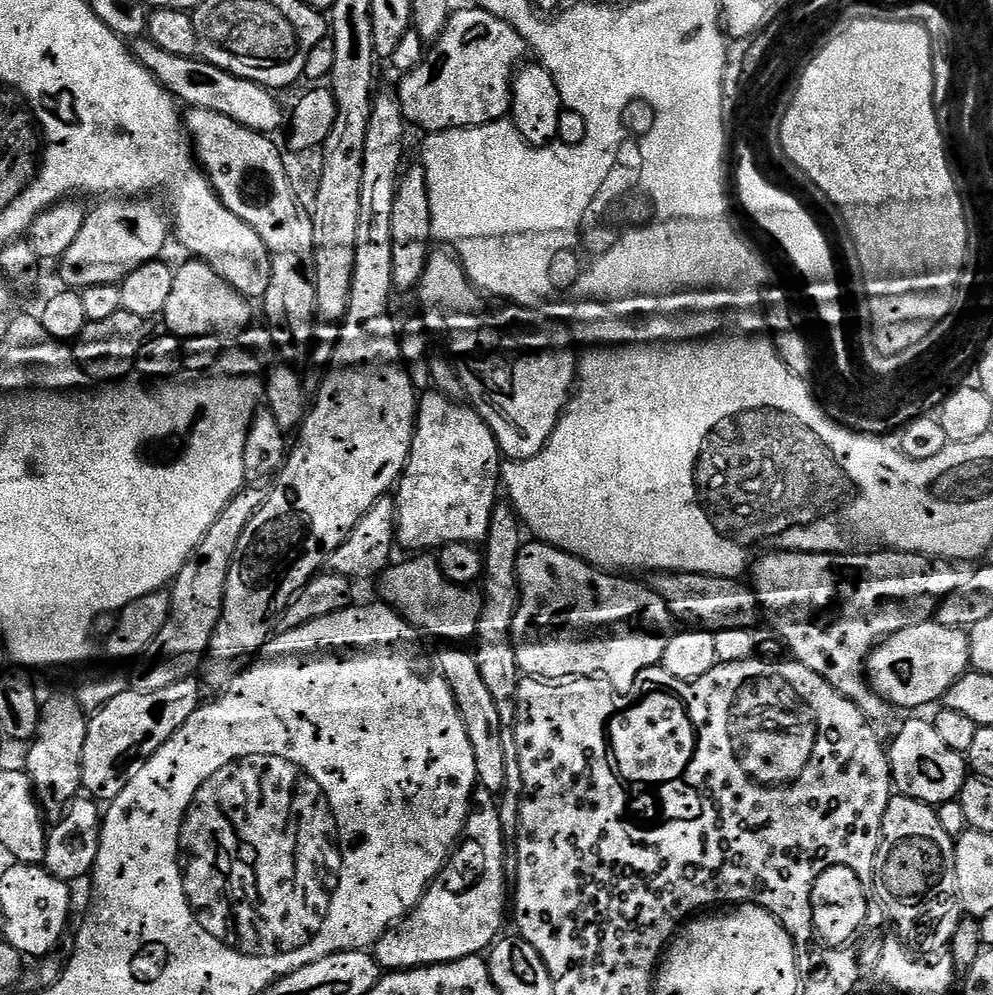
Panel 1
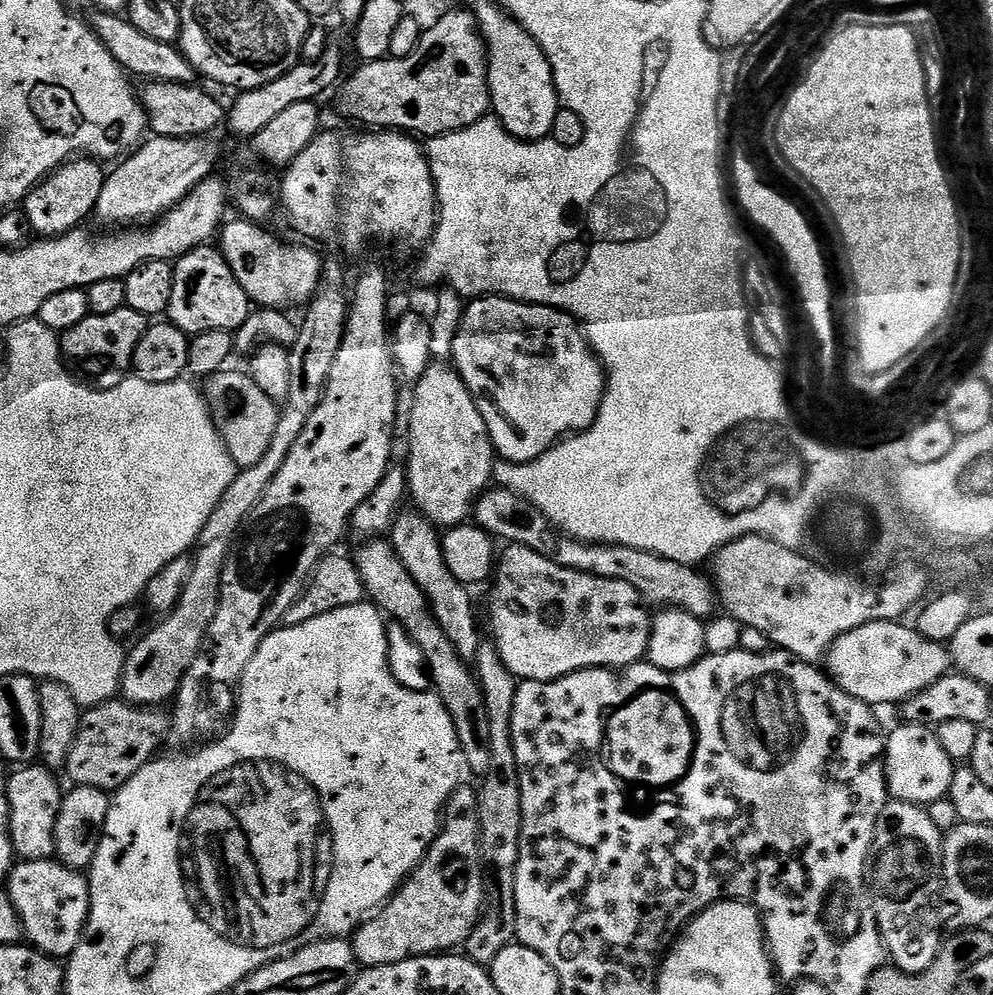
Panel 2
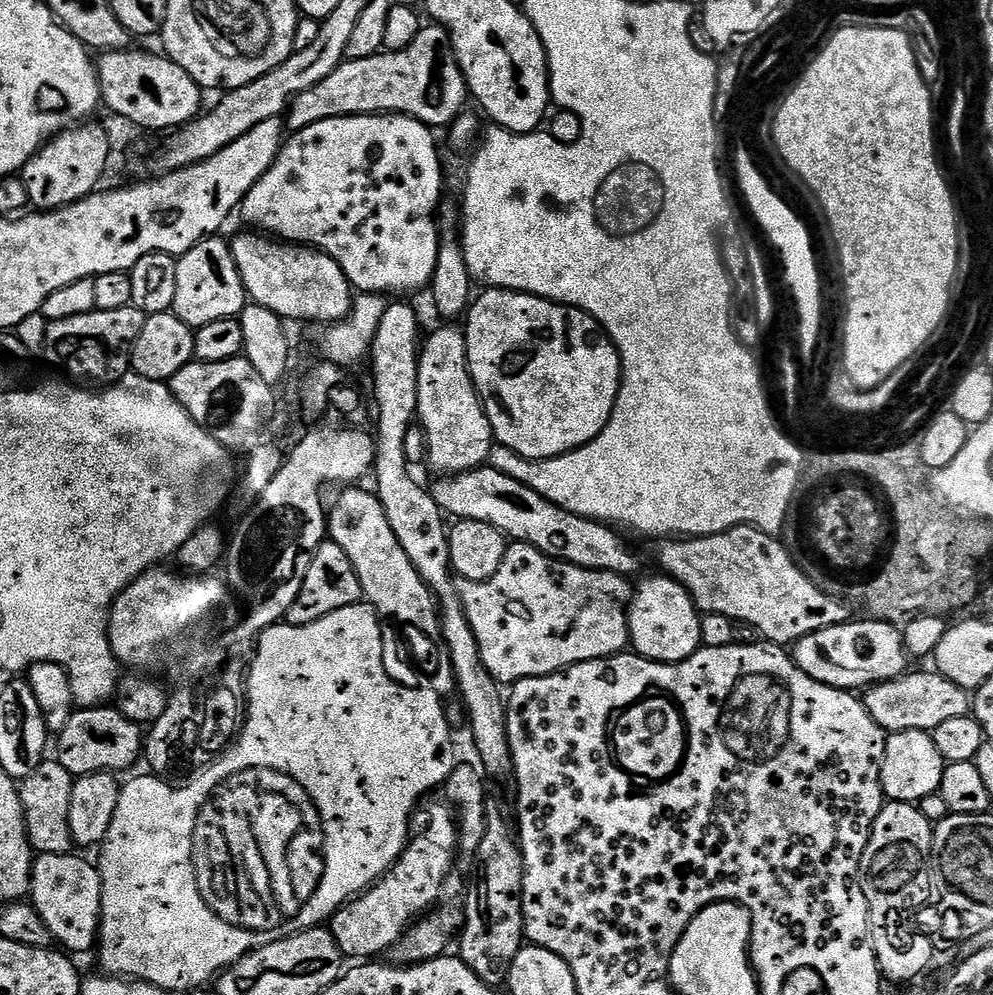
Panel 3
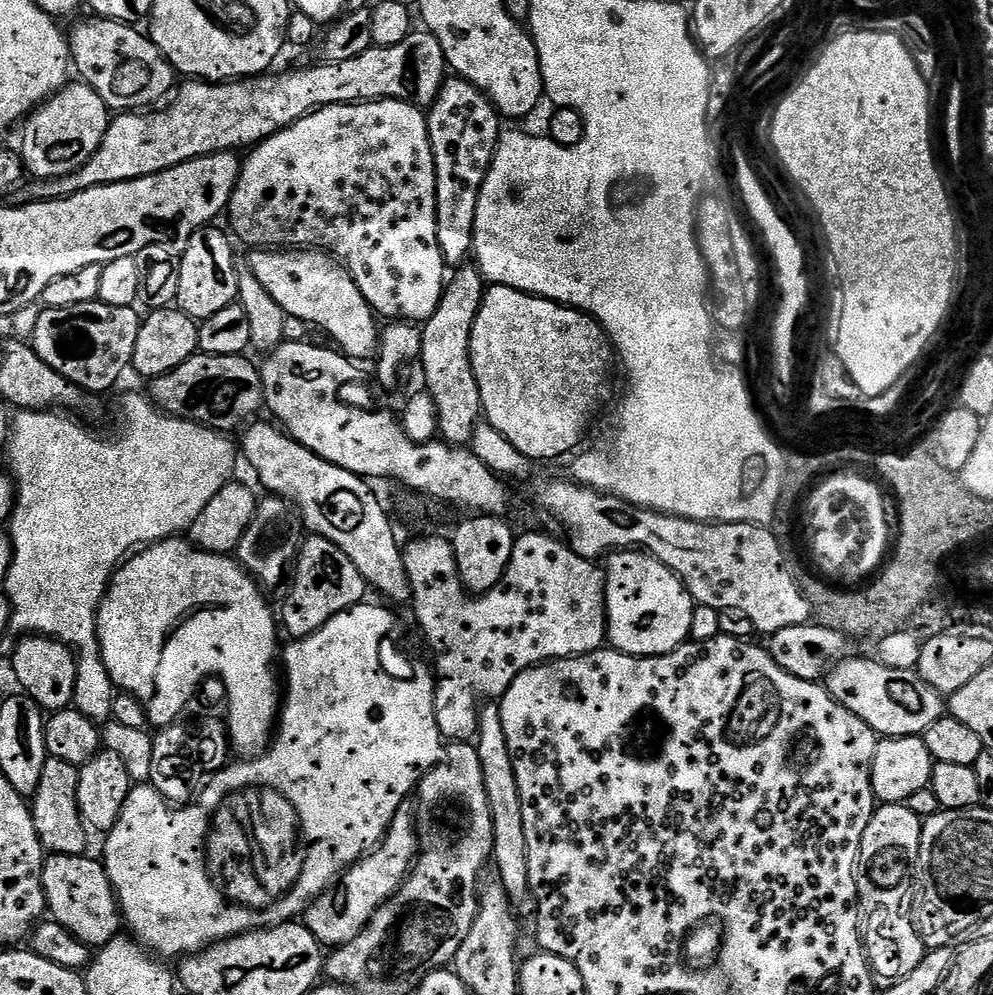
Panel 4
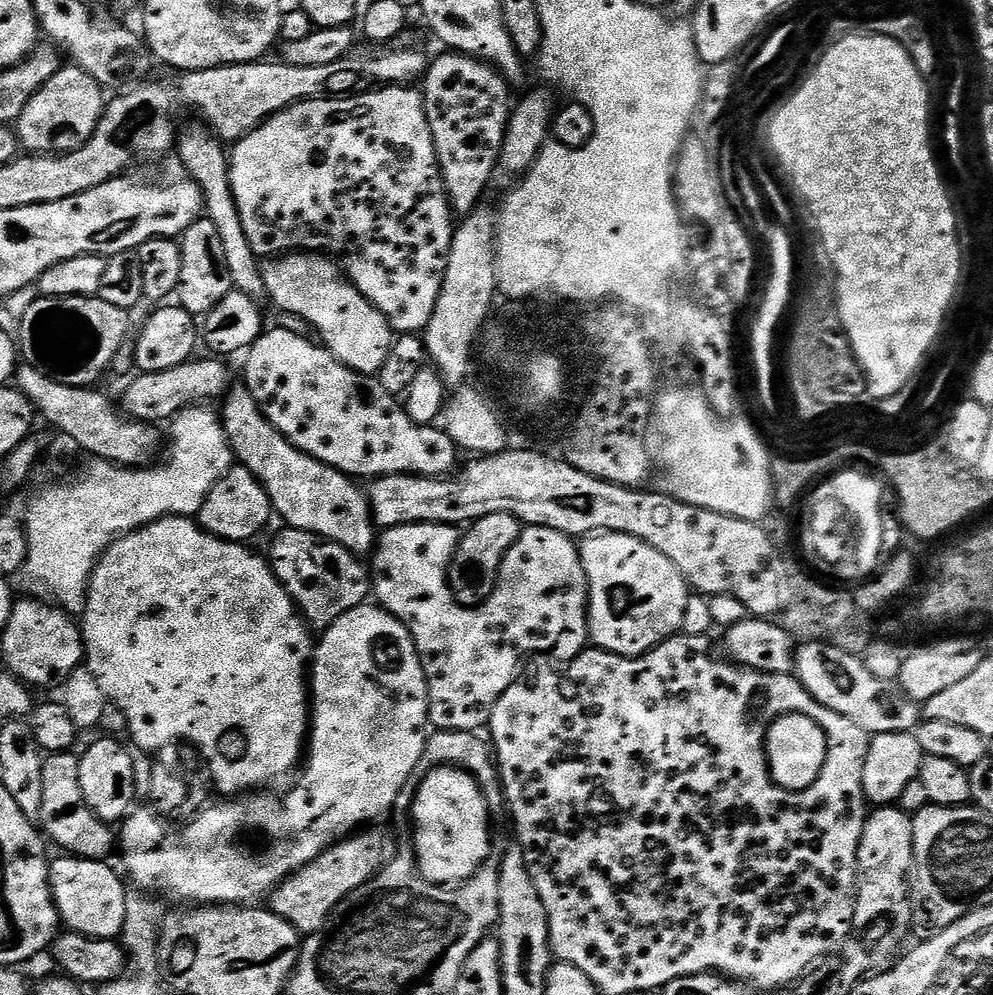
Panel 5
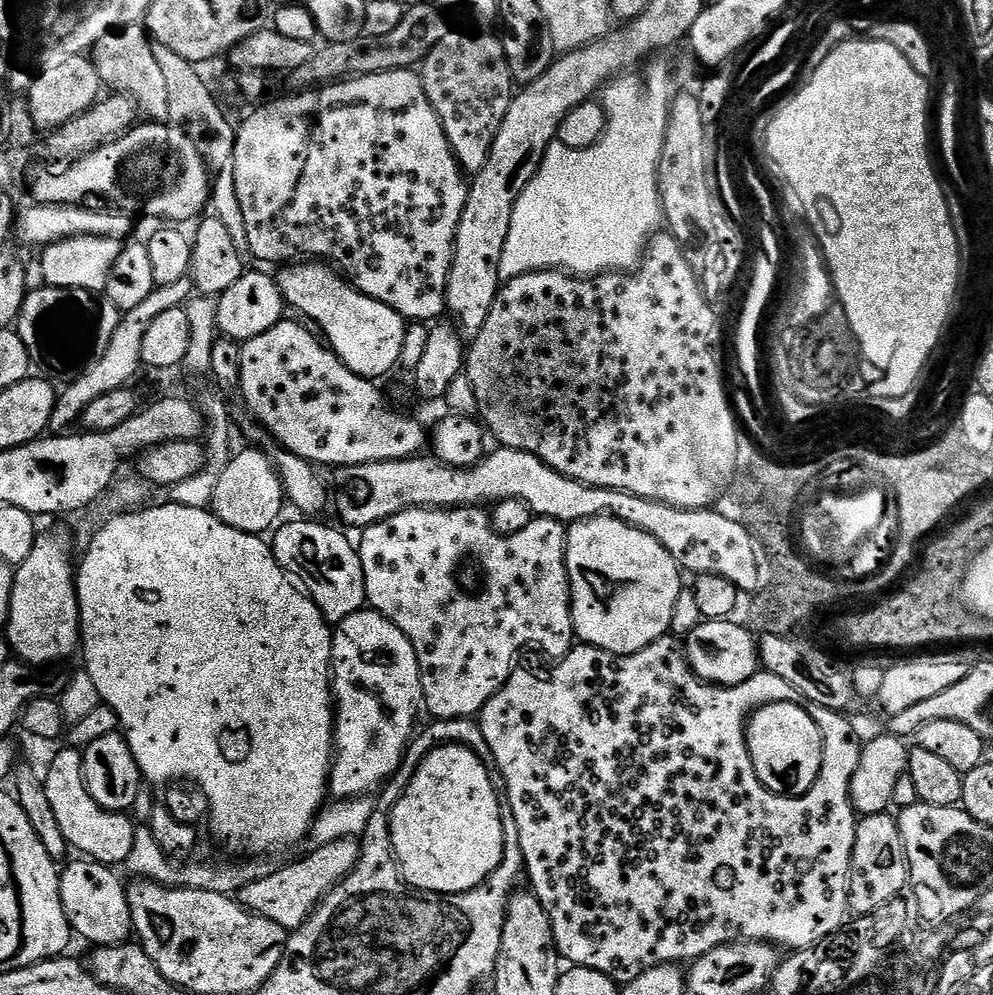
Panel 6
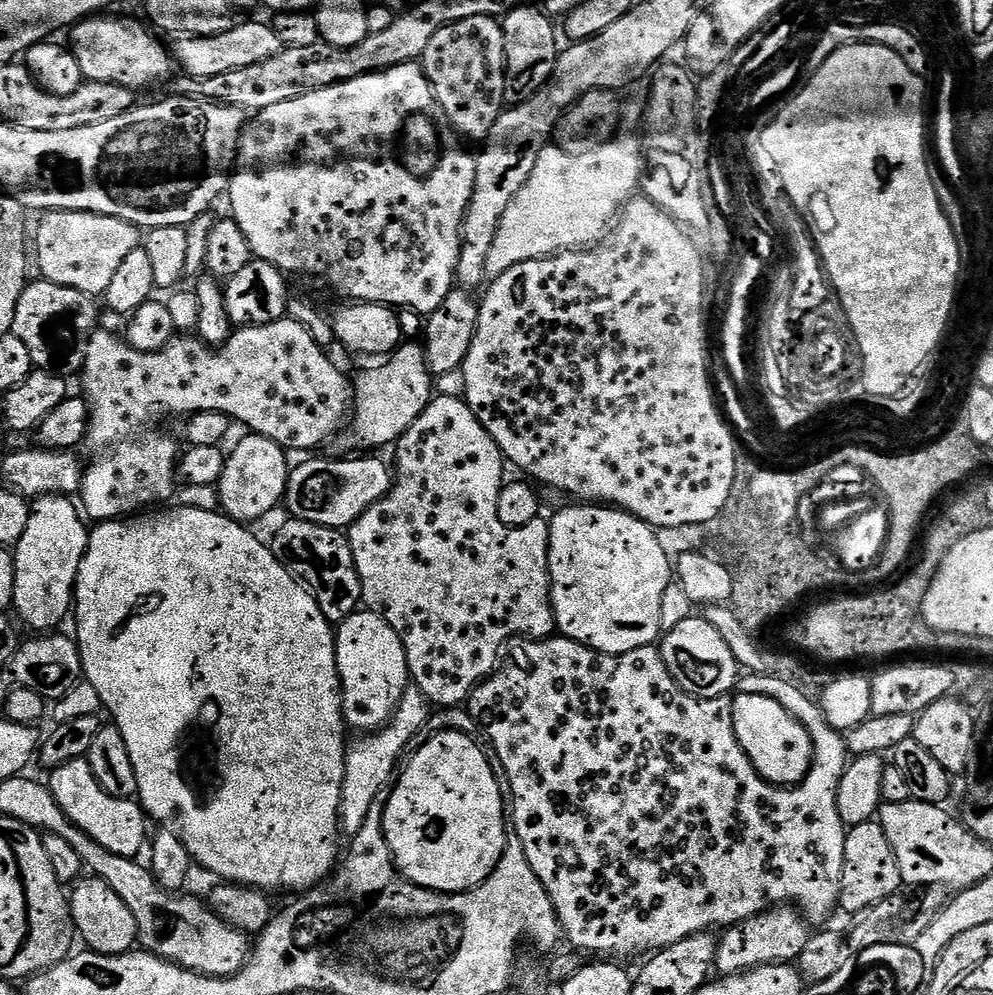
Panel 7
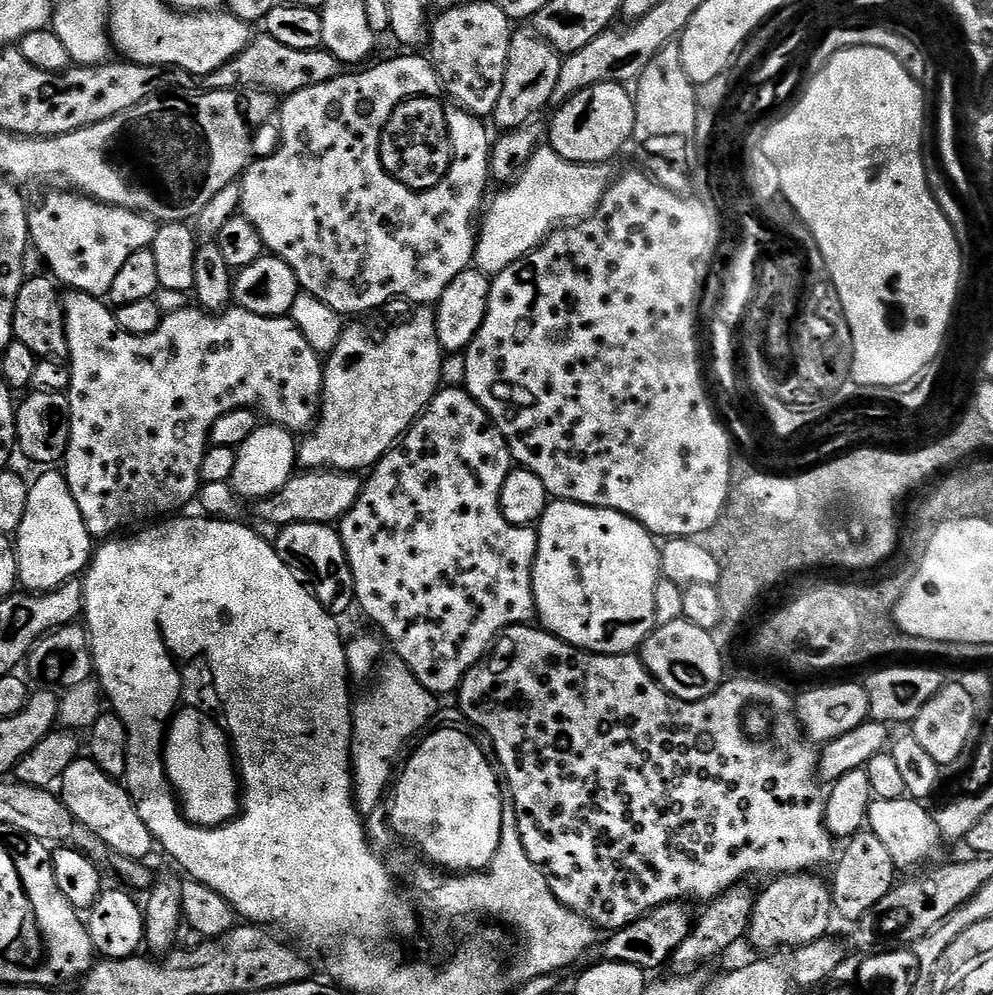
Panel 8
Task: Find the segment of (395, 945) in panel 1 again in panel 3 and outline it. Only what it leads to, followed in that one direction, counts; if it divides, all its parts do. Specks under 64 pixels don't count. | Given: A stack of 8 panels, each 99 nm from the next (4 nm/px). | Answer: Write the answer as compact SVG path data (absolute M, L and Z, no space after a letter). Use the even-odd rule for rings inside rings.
M436 798L416 805L414 835L391 870L332 917L330 931L340 947L341 957L353 956L353 961L368 962L371 956L380 956L383 952L385 955L421 916L441 903L444 883L458 857L460 829L458 817L447 799L432 799Z

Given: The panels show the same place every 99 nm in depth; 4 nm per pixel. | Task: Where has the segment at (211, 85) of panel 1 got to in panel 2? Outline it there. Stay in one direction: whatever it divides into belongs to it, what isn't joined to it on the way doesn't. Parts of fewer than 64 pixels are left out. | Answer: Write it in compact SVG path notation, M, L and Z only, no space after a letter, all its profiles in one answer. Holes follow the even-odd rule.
M93 11L91 15L90 27L92 31L99 36L102 43L110 50L112 57L118 61L129 77L141 76L141 81L158 84L195 85L197 83L197 72L190 66L190 62L176 44L157 42L155 38L149 38L123 15L98 11Z

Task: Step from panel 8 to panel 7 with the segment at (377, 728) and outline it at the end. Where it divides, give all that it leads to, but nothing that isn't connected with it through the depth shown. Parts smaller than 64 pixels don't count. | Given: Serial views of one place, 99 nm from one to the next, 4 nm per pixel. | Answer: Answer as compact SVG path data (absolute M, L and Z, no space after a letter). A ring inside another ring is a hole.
M409 687L391 720L383 728L360 738L356 748L347 749L344 757L344 781L340 787L340 830L345 837L348 835L348 838L354 838L360 833L362 822L366 822L366 814L370 814L370 806L374 806L374 798L378 798L378 794L389 787L401 763L400 755L405 755L410 738L422 730L429 715L430 705L420 689Z

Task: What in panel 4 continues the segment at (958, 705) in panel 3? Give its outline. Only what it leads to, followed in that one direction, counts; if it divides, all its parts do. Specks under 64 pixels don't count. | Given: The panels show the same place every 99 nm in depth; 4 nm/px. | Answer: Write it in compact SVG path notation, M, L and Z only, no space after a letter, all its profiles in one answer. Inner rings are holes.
M849 655L836 661L826 673L828 693L850 714L858 714L866 726L876 731L877 737L923 737L925 730L945 715L946 700L938 690L931 688L915 670L894 670L879 659L863 660Z

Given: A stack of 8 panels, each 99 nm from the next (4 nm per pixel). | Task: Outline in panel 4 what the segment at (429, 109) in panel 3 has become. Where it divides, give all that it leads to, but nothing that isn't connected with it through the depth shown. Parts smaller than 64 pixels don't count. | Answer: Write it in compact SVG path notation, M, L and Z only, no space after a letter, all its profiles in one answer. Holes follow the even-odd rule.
M427 30L413 31L412 35L406 38L406 42L398 42L398 46L370 47L366 50L366 54L358 54L358 58L350 58L350 62L323 63L316 64L313 68L284 72L281 76L261 74L251 77L247 82L209 82L195 78L189 79L179 85L175 93L176 101L169 108L133 110L117 115L109 123L106 134L102 138L102 146L98 146L98 150L92 155L90 162L86 162L86 166L82 166L74 174L57 180L36 180L32 185L29 183L27 199L32 202L63 200L66 196L72 196L76 192L94 186L106 186L127 180L137 180L143 176L153 176L199 156L212 156L215 152L231 152L244 147L247 149L286 130L294 122L306 118L311 112L335 104L358 104L365 100L401 100L421 110L428 110L438 98L440 87L446 79L446 61L442 54L442 46L438 38L434 38Z

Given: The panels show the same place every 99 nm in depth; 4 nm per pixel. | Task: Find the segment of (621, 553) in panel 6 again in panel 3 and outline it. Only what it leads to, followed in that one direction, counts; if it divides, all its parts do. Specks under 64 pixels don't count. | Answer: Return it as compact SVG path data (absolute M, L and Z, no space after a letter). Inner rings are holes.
M667 574L635 585L628 605L628 634L635 655L660 664L677 664L690 658L701 648L701 613L692 596L677 580Z

